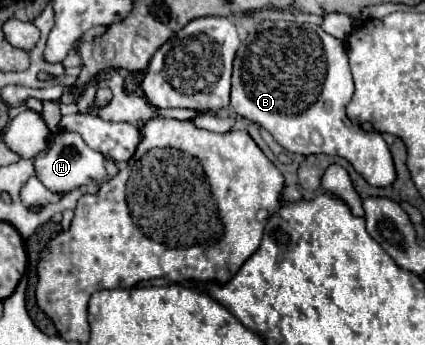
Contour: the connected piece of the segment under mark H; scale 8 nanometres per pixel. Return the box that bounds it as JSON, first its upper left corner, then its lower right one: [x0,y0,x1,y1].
[34,132,106,194]

